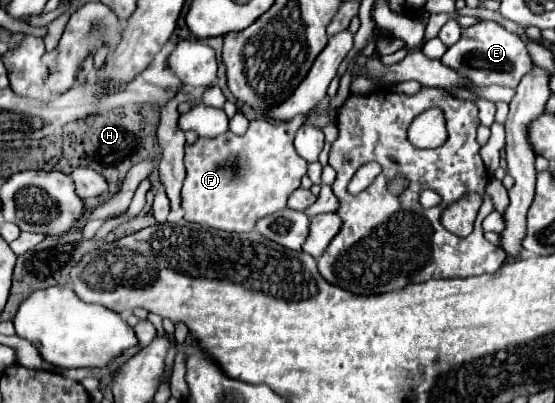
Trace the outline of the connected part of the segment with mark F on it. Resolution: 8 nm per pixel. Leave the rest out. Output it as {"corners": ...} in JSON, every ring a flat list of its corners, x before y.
{"corners":[[308,113,282,123,254,119,242,137,228,131,214,139,200,137,196,143,186,145,186,179,182,187,184,219,228,233,246,233,254,229,258,219,284,209,292,191,300,187,300,179,308,167,292,143,306,119]]}

